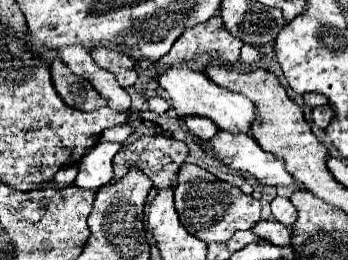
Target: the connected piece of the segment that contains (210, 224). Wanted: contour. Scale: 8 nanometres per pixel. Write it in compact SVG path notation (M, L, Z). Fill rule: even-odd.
M182 164L178 170L174 202L182 226L206 244L226 242L236 230L250 230L260 220L262 210L258 200L244 194L240 188L218 180L214 174L196 164Z

